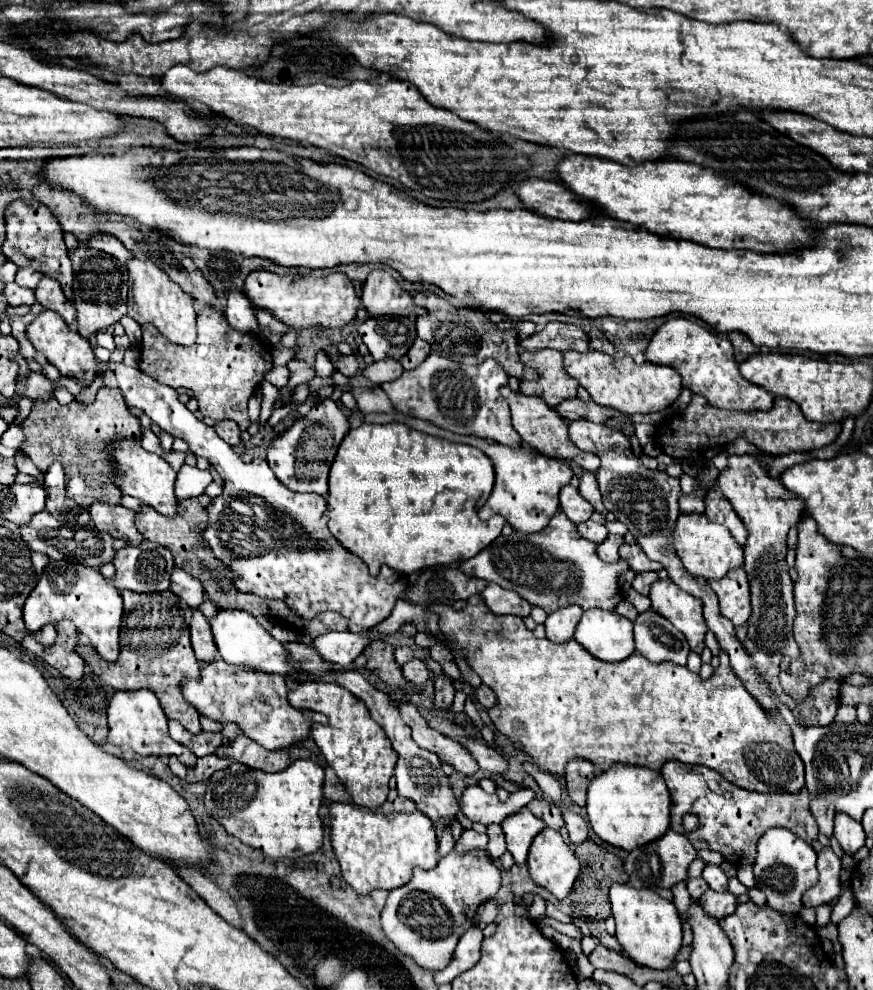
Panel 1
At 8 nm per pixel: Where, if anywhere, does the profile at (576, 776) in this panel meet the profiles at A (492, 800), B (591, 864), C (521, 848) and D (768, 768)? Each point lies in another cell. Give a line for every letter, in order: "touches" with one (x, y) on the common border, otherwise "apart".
A: apart
B: apart
C: apart
D: touches (581, 759)

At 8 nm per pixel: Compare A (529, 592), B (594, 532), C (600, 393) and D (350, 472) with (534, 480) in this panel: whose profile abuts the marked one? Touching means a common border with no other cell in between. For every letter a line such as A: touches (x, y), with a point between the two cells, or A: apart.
A: touches (540, 529)
B: apart
C: apart
D: touches (492, 487)

